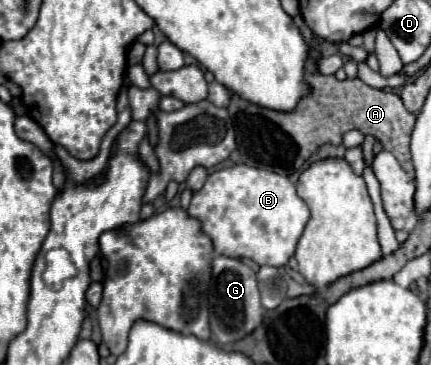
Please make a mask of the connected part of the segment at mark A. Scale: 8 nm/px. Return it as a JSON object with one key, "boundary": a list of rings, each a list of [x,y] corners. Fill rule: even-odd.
{"boundary":[[[305,73],[303,79],[309,85],[309,95],[301,97],[293,111],[273,111],[233,93],[227,109],[235,123],[241,163],[269,169],[279,175],[291,175],[299,171],[301,165],[321,145],[325,143],[341,145],[343,133],[359,129],[363,135],[377,137],[383,149],[391,151],[401,163],[401,167],[409,175],[413,175],[409,141],[415,117],[405,109],[401,97],[397,97],[391,91],[373,89],[365,85],[361,79],[339,81],[335,79],[335,75],[319,75],[319,73]]]}

